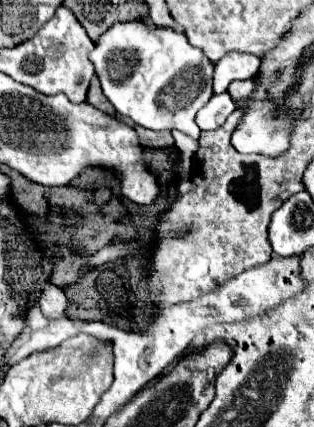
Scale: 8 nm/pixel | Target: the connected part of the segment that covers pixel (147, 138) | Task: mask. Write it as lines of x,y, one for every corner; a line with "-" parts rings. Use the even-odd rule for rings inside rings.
137,128
139,140
145,148
169,148
173,146
173,136
169,132
155,132
155,130
145,130

